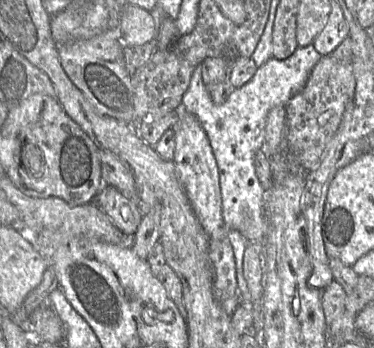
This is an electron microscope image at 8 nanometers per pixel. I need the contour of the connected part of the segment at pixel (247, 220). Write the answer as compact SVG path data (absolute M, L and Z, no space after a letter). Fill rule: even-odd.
M313 44L298 46L288 58L272 57L258 67L250 81L234 89L225 103L215 104L202 79L198 65L185 92L180 110L194 115L203 127L216 160L221 191L221 211L226 230L239 231L248 243L262 244L267 235L263 208L264 190L256 175L254 157L265 144L265 126L269 111L276 106L286 107L289 100L305 86L314 66L321 59Z

